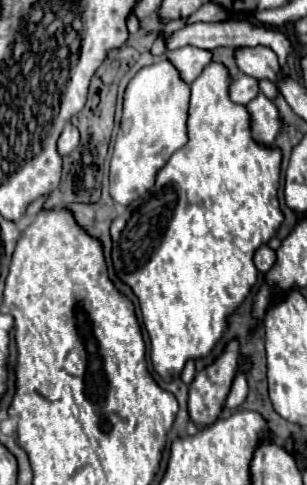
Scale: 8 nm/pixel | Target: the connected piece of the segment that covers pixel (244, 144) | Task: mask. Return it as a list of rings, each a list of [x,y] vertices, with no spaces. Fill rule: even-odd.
[[[210,62],[202,74],[192,82],[192,100],[190,100],[190,116],[188,116],[188,142],[176,150],[172,154],[172,158],[166,162],[166,166],[158,172],[156,178],[156,186],[146,192],[142,198],[134,200],[130,206],[126,206],[122,210],[122,214],[112,222],[110,226],[110,234],[112,234],[112,260],[114,260],[114,268],[116,274],[134,290],[134,294],[140,300],[140,310],[142,310],[142,322],[148,330],[150,336],[150,360],[154,370],[164,378],[164,380],[172,380],[174,376],[180,374],[180,370],[184,368],[186,360],[190,358],[202,358],[206,356],[214,344],[220,340],[220,336],[224,334],[228,316],[244,302],[244,298],[250,294],[250,290],[254,288],[256,280],[258,280],[258,270],[252,262],[254,252],[266,244],[276,230],[280,228],[284,216],[278,204],[278,186],[280,186],[280,162],[282,162],[282,150],[280,148],[272,148],[272,146],[262,146],[250,130],[250,112],[246,110],[246,106],[238,106],[234,102],[230,102],[230,70],[222,64],[222,62]]]

